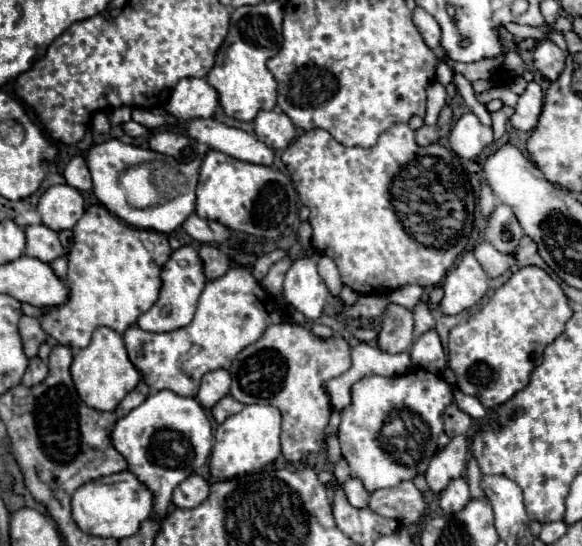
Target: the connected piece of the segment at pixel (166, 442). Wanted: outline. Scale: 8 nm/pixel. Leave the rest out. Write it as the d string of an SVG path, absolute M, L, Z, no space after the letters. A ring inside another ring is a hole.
M172 390L150 394L144 404L120 418L112 430L114 448L126 458L128 468L154 492L154 520L164 522L174 488L194 474L210 456L212 426L196 398L178 396Z

